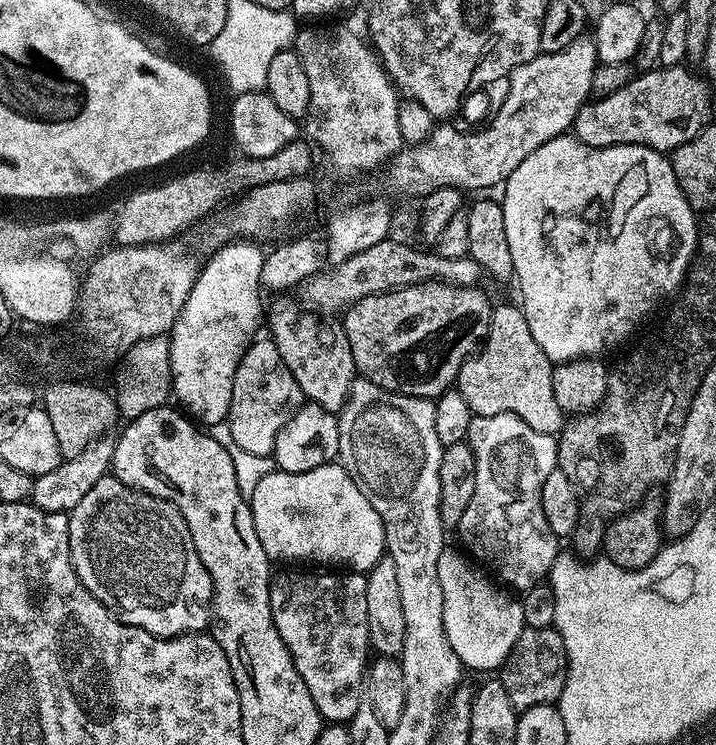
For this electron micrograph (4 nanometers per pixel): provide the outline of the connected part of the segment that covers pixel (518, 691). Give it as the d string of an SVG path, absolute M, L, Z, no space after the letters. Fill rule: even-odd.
M525 627L524 633L518 638L518 642L514 642L514 650L510 650L510 654L504 659L498 672L498 679L502 682L502 686L506 686L506 694L510 694L510 702L517 713L526 711L530 706L556 704L566 686L567 677L568 655L566 654L566 646L562 642L562 634L558 634L555 627Z

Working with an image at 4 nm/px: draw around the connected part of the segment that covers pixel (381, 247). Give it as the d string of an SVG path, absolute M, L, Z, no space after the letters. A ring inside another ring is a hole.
M387 238L377 241L374 246L367 247L362 253L354 254L348 257L341 264L329 267L327 270L316 272L310 278L303 280L301 284L296 285L294 295L297 296L299 307L305 313L317 314L324 318L335 317L337 314L343 313L345 310L357 304L362 298L370 298L374 294L382 294L383 292L393 292L399 288L409 288L410 286L418 286L419 284L449 284L450 286L458 286L459 288L475 288L481 282L482 269L480 264L473 256L466 255L462 258L442 258L435 250L423 252L420 248L411 248L411 243L399 243L397 240Z

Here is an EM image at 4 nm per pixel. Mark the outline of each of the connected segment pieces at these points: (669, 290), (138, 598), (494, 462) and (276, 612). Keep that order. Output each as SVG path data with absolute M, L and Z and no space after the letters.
M565 134L538 146L530 158L525 158L522 166L508 175L502 185L504 197L504 217L506 218L506 242L510 242L510 258L515 279L520 279L520 296L524 317L534 334L534 342L553 362L565 360L586 360L600 358L607 348L620 344L664 299L675 297L679 293L698 251L698 213L686 202L674 178L672 161L665 153L637 144L615 144L609 148L592 148L577 140L575 135Z
M109 474L103 476L98 482L94 482L94 486L87 492L86 498L82 498L82 502L78 502L78 506L74 506L74 510L68 513L68 525L70 526L70 554L72 555L72 565L82 582L82 586L86 586L86 590L90 590L90 594L94 594L94 598L98 598L98 602L102 602L102 606L106 606L108 611L117 620L135 628L146 630L151 636L161 638L200 634L209 627L210 621L213 619L212 579L206 570L206 566L202 566L202 558L198 554L198 550L194 550L194 538L190 534L190 530L186 526L182 514L169 500L163 500L157 496L139 492L138 489L123 484L117 476Z
M507 412L473 416L466 442L471 445L476 458L476 485L474 498L470 498L470 506L466 506L466 514L462 514L460 519L459 543L466 549L467 555L483 565L501 585L512 590L533 588L551 573L562 551L561 541L550 530L550 526L546 526L546 514L542 514L542 482L546 482L546 477L558 468L557 437L542 434L534 430L534 426L526 426L522 418Z
M320 570L320 573L316 572L284 572L281 576L278 574L272 576L272 584L268 588L270 590L270 614L274 618L274 626L278 626L278 634L282 634L282 642L286 642L286 650L290 650L292 655L292 661L294 666L298 670L298 674L302 674L302 682L306 682L306 690L310 694L310 698L314 698L314 702L318 706L321 717L328 722L347 722L351 720L352 715L360 708L362 701L366 696L366 665L370 660L370 649L368 647L368 623L366 622L366 575L362 572L354 572L351 570L341 571L341 576L335 576L334 573L328 572L332 570Z

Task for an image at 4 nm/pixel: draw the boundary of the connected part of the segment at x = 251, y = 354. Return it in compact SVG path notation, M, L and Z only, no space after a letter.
M271 338L253 339L234 374L233 398L226 419L234 442L250 454L271 457L278 432L304 403L304 391L294 382L294 374L290 374L286 362L282 362L276 343Z

